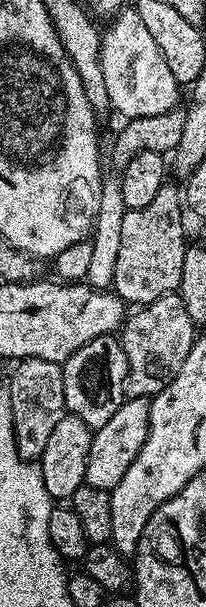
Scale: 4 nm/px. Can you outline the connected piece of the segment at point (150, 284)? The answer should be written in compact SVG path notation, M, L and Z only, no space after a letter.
M167 182L160 186L149 206L132 208L124 214L112 290L127 305L151 304L156 302L156 298L164 298L164 294L178 292L180 274L184 274L184 254L188 247L182 212L184 200L179 185L177 188L173 182Z

